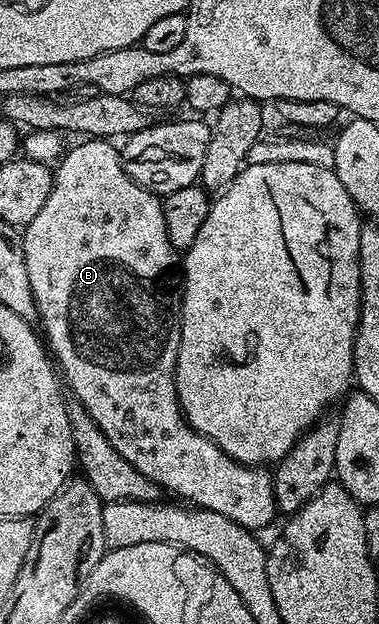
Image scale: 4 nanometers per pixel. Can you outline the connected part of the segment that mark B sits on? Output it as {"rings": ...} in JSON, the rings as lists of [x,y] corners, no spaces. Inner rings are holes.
{"rings":[[[86,138],[81,142],[83,144],[76,145],[71,152],[69,149],[57,161],[52,194],[48,194],[48,202],[44,202],[40,214],[36,214],[36,218],[32,218],[32,222],[25,225],[20,236],[24,258],[28,266],[28,282],[32,286],[32,294],[38,307],[38,320],[40,325],[42,324],[41,331],[44,333],[45,343],[48,345],[65,383],[66,380],[70,383],[70,388],[74,391],[71,392],[73,399],[78,400],[86,407],[88,414],[92,414],[96,426],[100,426],[100,430],[108,438],[108,442],[112,442],[114,449],[124,458],[128,458],[128,462],[132,462],[132,466],[136,466],[136,470],[140,470],[140,474],[144,474],[152,482],[156,482],[159,488],[167,493],[175,492],[178,495],[175,497],[181,498],[191,505],[207,508],[216,514],[224,514],[224,518],[232,518],[232,522],[251,530],[266,528],[273,522],[274,516],[276,517],[273,475],[265,467],[240,464],[233,460],[216,442],[212,442],[207,436],[197,432],[182,416],[178,405],[176,386],[174,385],[174,363],[180,342],[180,326],[178,325],[180,316],[176,311],[175,289],[174,292],[170,289],[170,280],[166,277],[166,271],[174,264],[176,250],[170,245],[168,230],[164,226],[164,210],[161,199],[155,193],[140,187],[126,173],[119,149],[113,148],[110,145],[113,143],[109,139]]]}

